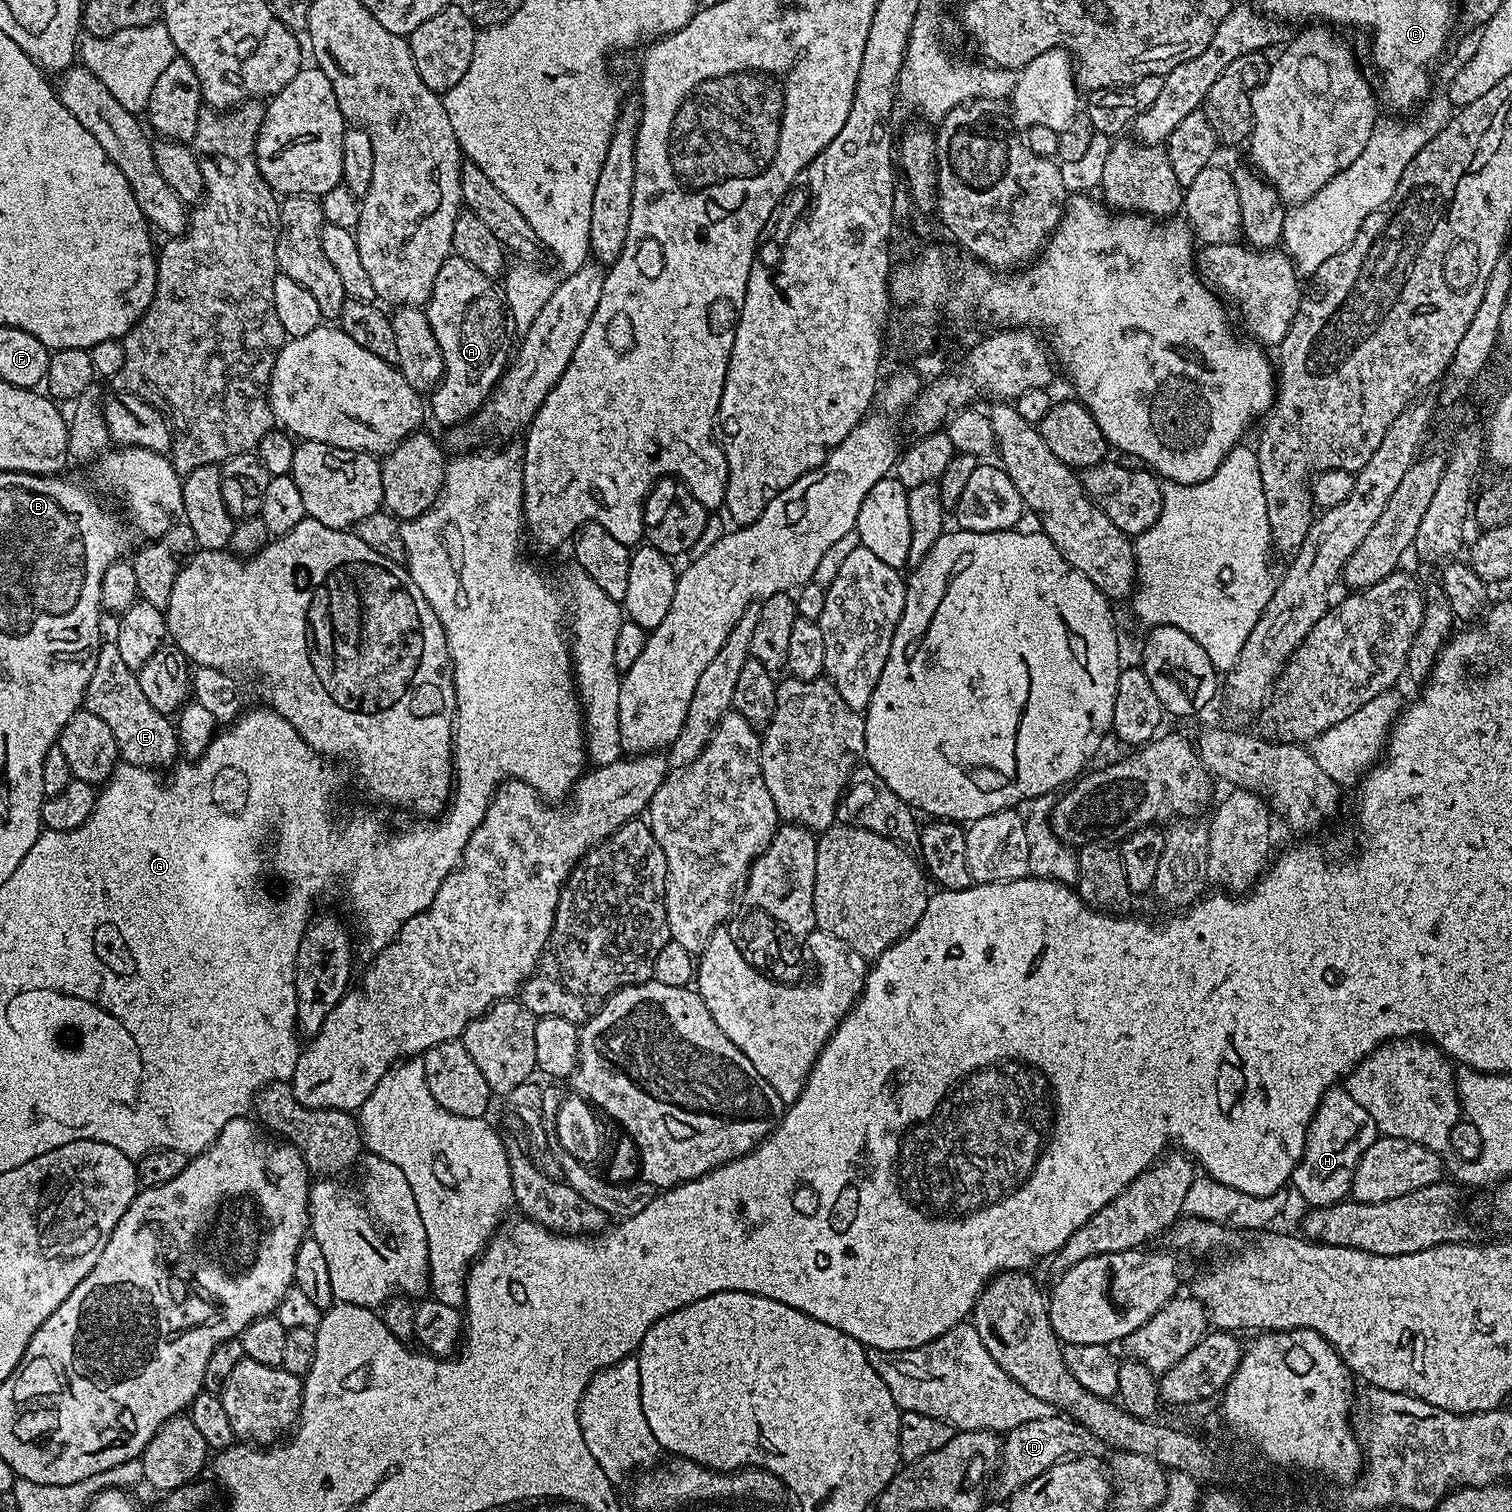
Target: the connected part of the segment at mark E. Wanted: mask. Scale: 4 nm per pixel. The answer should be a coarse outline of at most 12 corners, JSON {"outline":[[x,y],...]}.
{"outline":[[115,642],[101,643],[83,707],[123,763],[153,770],[180,752]]}

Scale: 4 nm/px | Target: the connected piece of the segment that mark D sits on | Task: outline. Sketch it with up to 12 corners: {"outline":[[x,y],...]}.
{"outline":[[1067,1414],[1022,1422],[1002,1440],[997,1497],[1050,1466],[1100,1458],[1098,1434]]}

